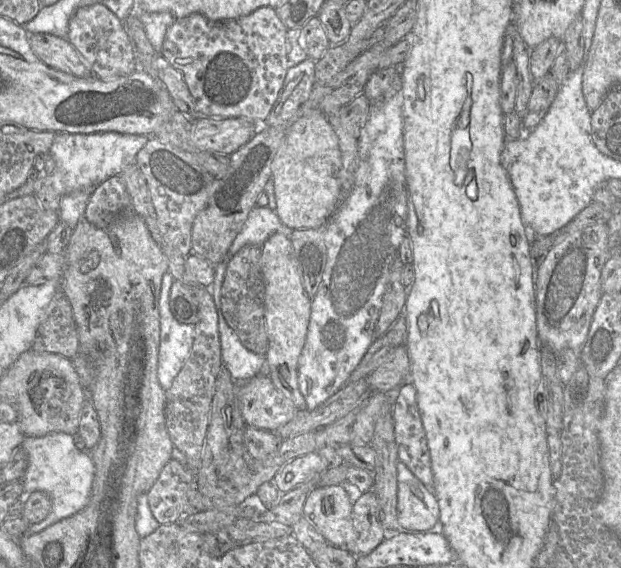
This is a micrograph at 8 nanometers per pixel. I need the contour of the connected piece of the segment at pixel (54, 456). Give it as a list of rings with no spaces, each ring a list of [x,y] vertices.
[[[52,432],[40,437],[25,436],[20,447],[28,455],[28,467],[21,479],[25,496],[34,491],[43,491],[52,500],[52,509],[48,516],[30,525],[26,535],[36,534],[85,508],[92,492],[95,466],[88,451],[81,451],[75,447],[72,435]]]

